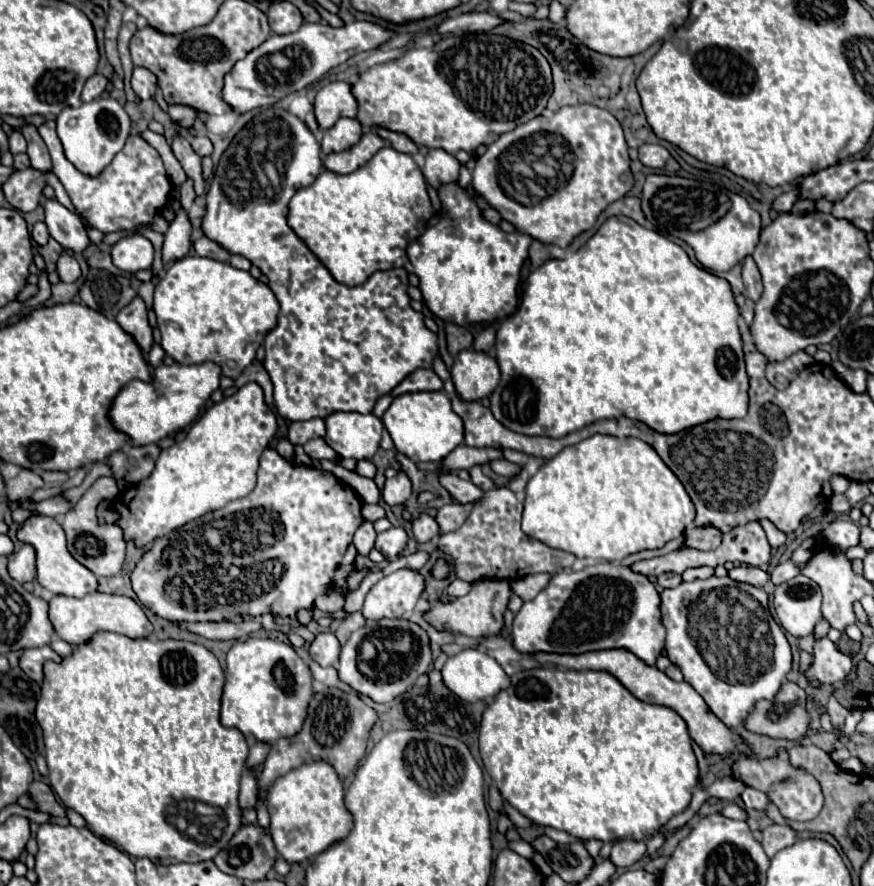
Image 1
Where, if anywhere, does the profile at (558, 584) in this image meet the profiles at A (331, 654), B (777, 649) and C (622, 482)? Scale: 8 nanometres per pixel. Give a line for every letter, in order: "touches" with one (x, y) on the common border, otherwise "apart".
A: apart
B: touches (662, 622)
C: touches (604, 560)

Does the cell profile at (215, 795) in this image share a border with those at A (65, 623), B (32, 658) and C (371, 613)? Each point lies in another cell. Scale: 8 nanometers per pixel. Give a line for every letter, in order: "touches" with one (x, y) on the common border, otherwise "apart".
A: touches (115, 633)
B: touches (44, 665)
C: apart

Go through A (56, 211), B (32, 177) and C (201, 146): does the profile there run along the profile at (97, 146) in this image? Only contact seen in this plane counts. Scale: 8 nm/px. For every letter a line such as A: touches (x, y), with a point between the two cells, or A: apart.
A: apart
B: apart
C: apart

